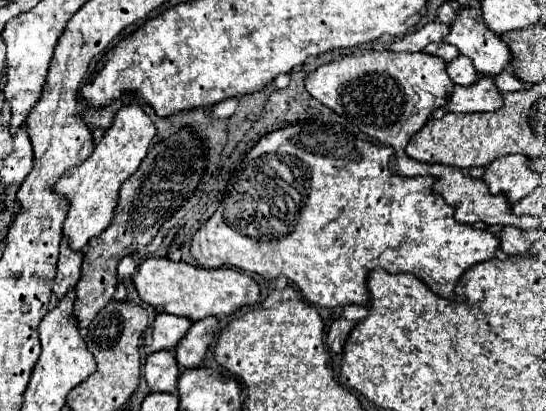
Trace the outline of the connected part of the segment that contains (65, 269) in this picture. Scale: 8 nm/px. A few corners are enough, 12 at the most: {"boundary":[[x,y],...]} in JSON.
{"boundary":[[67,239],[59,247],[53,293],[57,299],[77,285],[81,251],[71,251]]}

